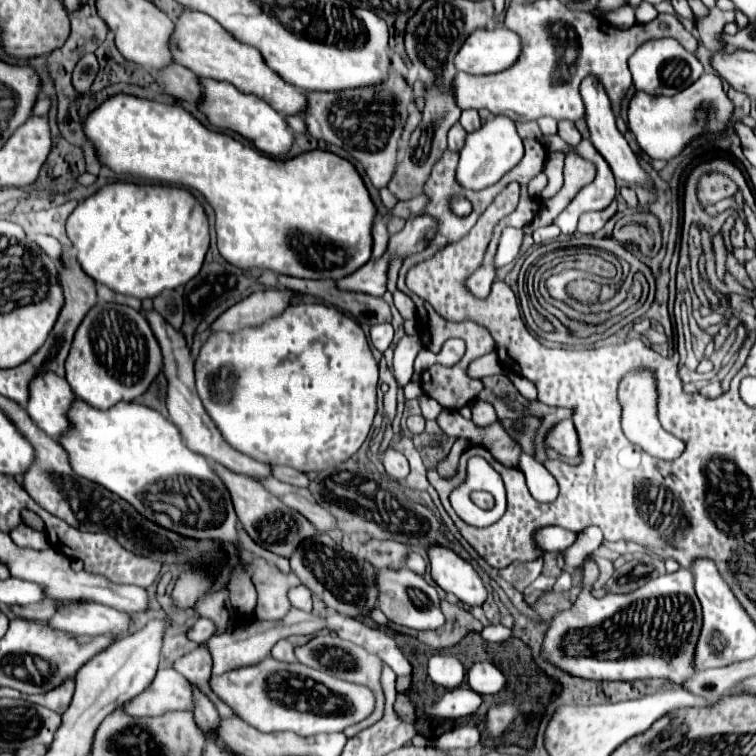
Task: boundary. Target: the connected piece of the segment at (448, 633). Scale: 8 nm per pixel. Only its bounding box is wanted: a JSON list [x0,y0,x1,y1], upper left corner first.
[391,600,483,650]

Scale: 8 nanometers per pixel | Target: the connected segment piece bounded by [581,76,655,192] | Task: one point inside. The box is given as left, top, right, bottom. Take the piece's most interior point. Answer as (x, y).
(610, 143)

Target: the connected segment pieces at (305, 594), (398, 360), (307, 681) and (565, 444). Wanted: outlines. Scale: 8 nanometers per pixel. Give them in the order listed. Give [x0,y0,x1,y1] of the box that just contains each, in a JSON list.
[[289,584,311,612],[393,338,421,386],[211,656,375,738],[547,420,581,458]]

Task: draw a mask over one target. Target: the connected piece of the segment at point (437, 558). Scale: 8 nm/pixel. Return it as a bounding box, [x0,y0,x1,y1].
[429,546,487,606]

